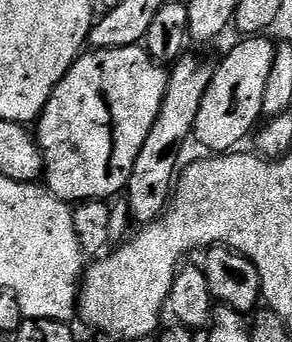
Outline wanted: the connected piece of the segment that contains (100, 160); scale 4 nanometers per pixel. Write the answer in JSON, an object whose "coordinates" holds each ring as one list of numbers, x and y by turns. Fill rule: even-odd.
{"coordinates":[[141,45,112,48,111,50,91,49,78,57,72,64,70,71,64,75,60,84,52,92,48,104,42,110,42,115,36,123,36,137,38,147,42,150,42,169,46,189,67,204,77,204,91,200,110,200,113,194,121,195,132,176,132,164,136,164,136,156,140,156,140,148,144,148,144,140,148,140,148,132,152,132,152,124,156,124,156,116,160,112,164,100,167,77,167,67,155,62,153,56]]}

